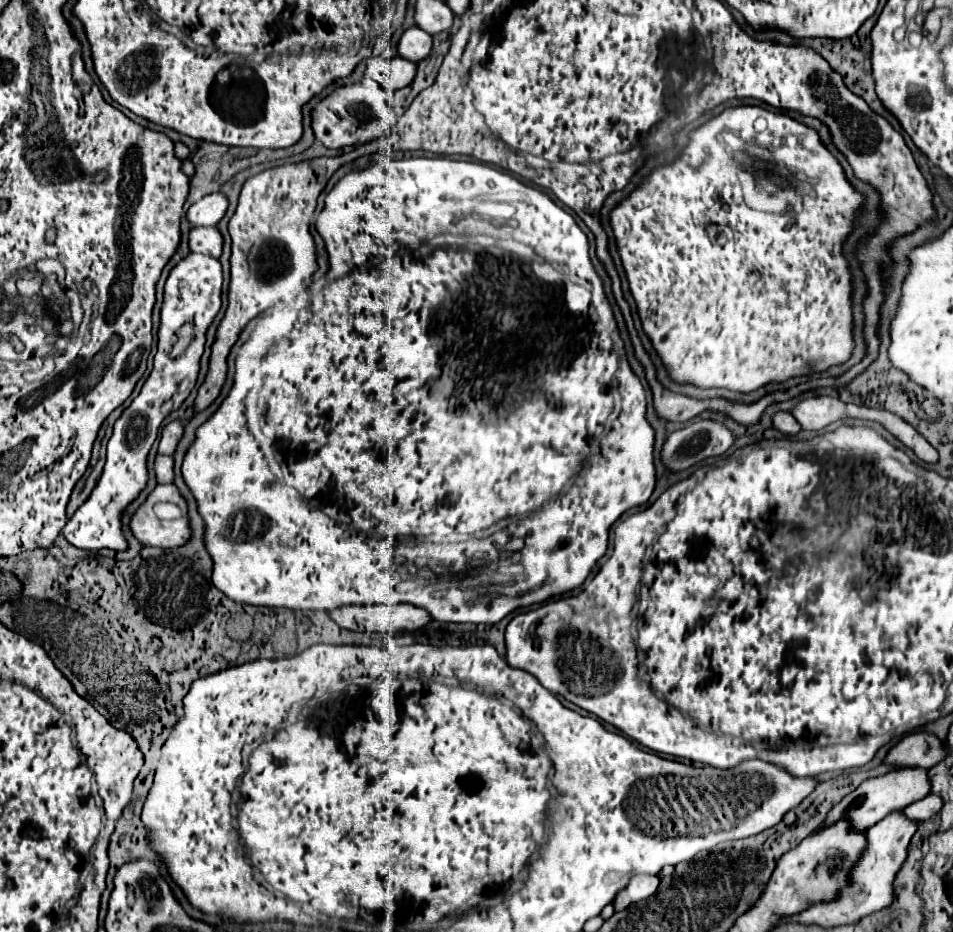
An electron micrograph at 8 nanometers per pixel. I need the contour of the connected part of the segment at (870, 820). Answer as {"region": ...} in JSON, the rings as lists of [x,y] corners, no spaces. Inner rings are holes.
{"region":[[[900,767],[900,769],[892,769],[880,777],[872,777],[866,779],[856,791],[852,791],[850,795],[844,797],[842,803],[838,803],[836,807],[832,807],[832,811],[828,813],[828,819],[824,825],[832,825],[836,819],[840,817],[848,817],[854,825],[854,829],[868,829],[872,825],[876,825],[884,815],[904,809],[920,799],[924,799],[930,793],[930,777],[928,777],[928,769],[922,767]]]}

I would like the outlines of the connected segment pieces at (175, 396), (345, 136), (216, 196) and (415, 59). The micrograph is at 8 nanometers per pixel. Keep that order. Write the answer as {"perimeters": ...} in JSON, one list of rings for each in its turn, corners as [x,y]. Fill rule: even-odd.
{"perimeters":[[[[190,253],[172,271],[164,287],[164,305],[160,313],[158,331],[158,353],[154,357],[154,369],[146,379],[140,395],[114,423],[114,433],[108,441],[104,473],[98,479],[96,489],[88,501],[72,515],[72,519],[62,529],[62,535],[78,549],[86,551],[126,551],[128,541],[122,533],[122,513],[124,509],[144,491],[148,483],[146,459],[156,441],[158,429],[170,411],[178,409],[182,401],[190,395],[200,373],[200,357],[204,353],[206,331],[212,325],[222,305],[222,265],[218,259]],[[190,381],[186,393],[180,393],[180,383]]],[[[364,75],[360,83],[338,87],[330,97],[316,105],[312,115],[312,129],[322,145],[326,145],[328,149],[342,149],[386,137],[396,125],[396,119],[398,117],[394,107],[390,105],[388,91],[384,91],[384,87],[380,87],[376,81]]],[[[210,193],[208,197],[194,203],[188,211],[188,219],[192,225],[218,225],[218,221],[226,215],[228,199],[224,193]]],[[[410,27],[402,35],[398,51],[400,51],[400,57],[404,57],[412,63],[420,63],[432,51],[432,37],[426,31],[422,31],[420,27]]]]}

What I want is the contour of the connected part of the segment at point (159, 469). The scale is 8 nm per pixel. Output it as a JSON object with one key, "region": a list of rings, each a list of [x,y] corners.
{"region":[[[158,455],[154,469],[156,469],[158,483],[172,483],[174,481],[174,459],[172,457]]]}

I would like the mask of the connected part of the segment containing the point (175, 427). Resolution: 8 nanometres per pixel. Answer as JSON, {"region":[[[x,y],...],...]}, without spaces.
{"region":[[[172,421],[162,429],[162,439],[158,445],[158,453],[174,453],[180,439],[182,439],[182,429],[184,423],[182,421]]]}

